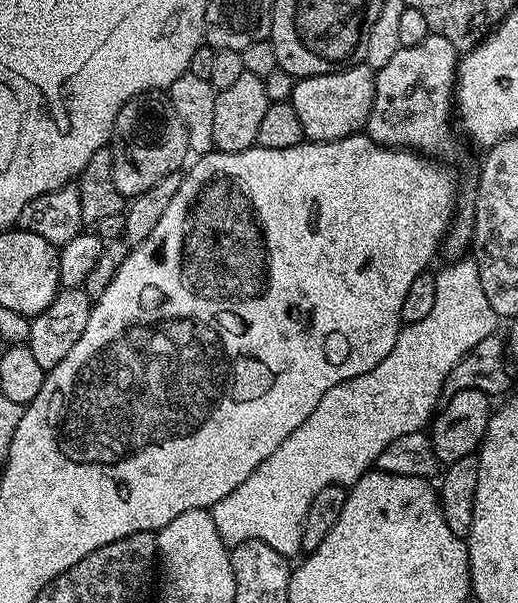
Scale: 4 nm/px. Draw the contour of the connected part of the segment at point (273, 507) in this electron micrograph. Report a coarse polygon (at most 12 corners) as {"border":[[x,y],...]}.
{"border":[[474,258],[385,361],[217,505],[228,548],[294,557],[313,497],[423,431],[445,377],[500,329]]}

